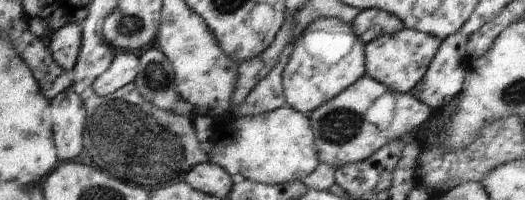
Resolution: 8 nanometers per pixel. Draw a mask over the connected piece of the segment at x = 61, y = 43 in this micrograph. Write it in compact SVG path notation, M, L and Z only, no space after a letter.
M70 23L62 29L55 31L51 38L49 50L54 61L71 72L78 61L78 53L82 43L82 26L81 23Z

